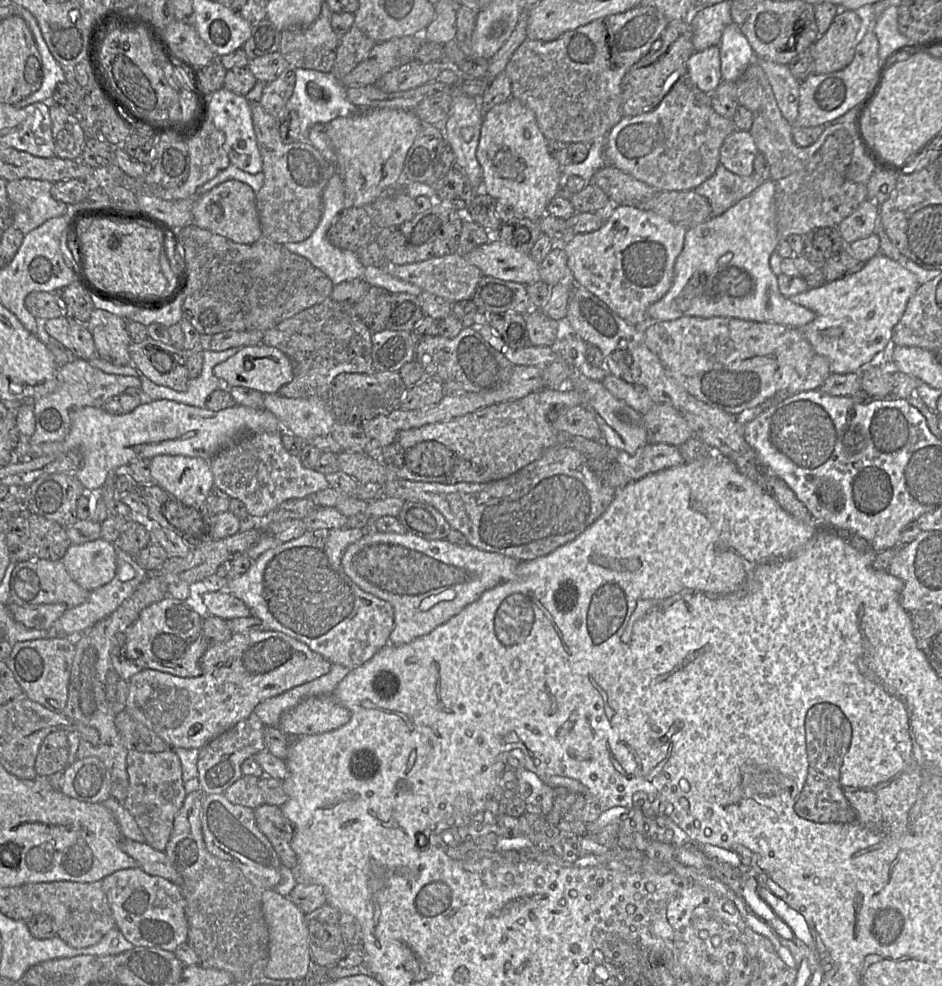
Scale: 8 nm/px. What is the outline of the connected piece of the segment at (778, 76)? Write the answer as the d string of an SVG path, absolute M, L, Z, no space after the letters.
M755 58L755 62L765 72L783 117L794 125L798 116L801 82L792 75L787 65L760 58Z

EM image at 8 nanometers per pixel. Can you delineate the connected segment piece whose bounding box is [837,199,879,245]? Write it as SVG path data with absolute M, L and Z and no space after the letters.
M865 200L859 207L845 218L839 225L838 231L846 245L867 238L875 232L879 205Z

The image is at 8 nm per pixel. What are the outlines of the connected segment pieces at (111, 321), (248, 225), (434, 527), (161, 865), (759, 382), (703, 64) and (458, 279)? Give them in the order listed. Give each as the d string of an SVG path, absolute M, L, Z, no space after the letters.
M94 309L87 323L89 331L102 328L110 348L110 362L124 366L131 364L129 346L132 343L125 319L106 310Z
M227 180L195 199L192 224L239 244L252 244L262 237L256 193L249 185L237 180Z
M404 501L397 518L405 533L425 540L444 540L451 529L444 516L424 502Z
M123 837L121 849L139 864L146 874L162 877L180 886L180 875L172 866L164 851L158 851L146 842L137 842Z
M686 316L647 323L643 332L648 348L657 355L679 385L699 401L735 416L762 404L779 391L795 395L819 389L831 374L829 361L819 355L800 329L795 327L738 318Z
M719 45L692 54L687 63L687 81L706 94L714 92L722 81Z
M458 253L431 258L422 262L393 265L386 264L386 269L393 276L414 284L433 295L439 296L451 303L461 300L472 300L476 287L483 276L481 270L470 264L465 257Z

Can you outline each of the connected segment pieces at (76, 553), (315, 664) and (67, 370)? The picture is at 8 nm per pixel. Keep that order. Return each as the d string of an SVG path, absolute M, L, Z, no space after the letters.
M102 538L72 544L61 561L74 581L87 591L92 591L114 578L116 547Z
M274 630L233 633L227 641L209 644L200 660L202 674L179 677L144 669L128 680L125 710L161 737L171 748L201 749L213 739L248 718L262 701L315 680L330 671L332 663L303 642Z
M75 359L65 365L59 365L56 388L49 394L31 401L35 416L35 432L29 438L32 446L46 442L62 441L71 426L71 409L91 406L103 408L112 397L124 393L129 388L140 388L139 377L107 374L90 365L88 360Z

